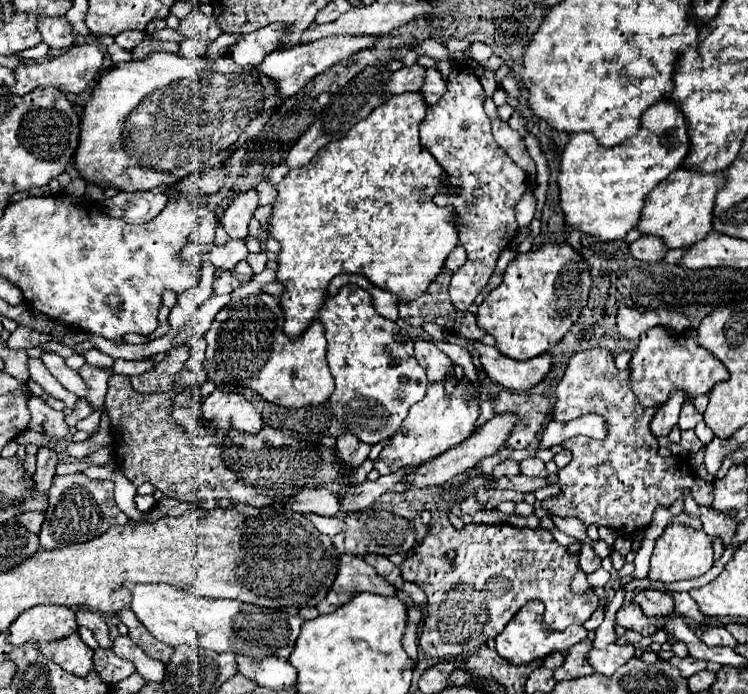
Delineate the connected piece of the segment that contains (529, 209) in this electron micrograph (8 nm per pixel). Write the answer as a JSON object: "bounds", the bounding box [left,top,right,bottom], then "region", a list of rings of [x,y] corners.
{"bounds":[515,190,536,227],"region":[[[528,190],[515,207],[515,216],[519,227],[527,227],[534,218],[536,199]]]}

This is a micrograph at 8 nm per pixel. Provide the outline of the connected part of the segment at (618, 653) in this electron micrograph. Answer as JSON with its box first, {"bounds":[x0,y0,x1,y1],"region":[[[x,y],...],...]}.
{"bounds":[588,645,634,675],"region":[[[608,645],[604,649],[592,649],[588,655],[588,663],[594,667],[596,673],[612,675],[620,665],[634,657],[634,645]]]}

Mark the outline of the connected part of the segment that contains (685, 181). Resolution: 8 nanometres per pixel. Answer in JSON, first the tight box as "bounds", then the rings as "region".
{"bounds":[636,167,724,249],"region":[[[684,167],[676,169],[668,179],[664,179],[656,189],[652,189],[644,199],[644,209],[636,229],[640,235],[658,235],[668,249],[688,247],[712,231],[712,203],[716,191],[724,183],[722,173],[698,175]]]}

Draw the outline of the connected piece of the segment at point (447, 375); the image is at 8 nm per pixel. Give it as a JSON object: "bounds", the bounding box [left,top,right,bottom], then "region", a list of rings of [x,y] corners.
{"bounds":[416,339,456,395],"region":[[[416,339],[416,361],[426,369],[428,381],[436,383],[436,381],[444,381],[446,387],[446,395],[450,395],[456,387],[454,381],[454,371],[452,371],[452,361],[430,341],[420,341]]]}

